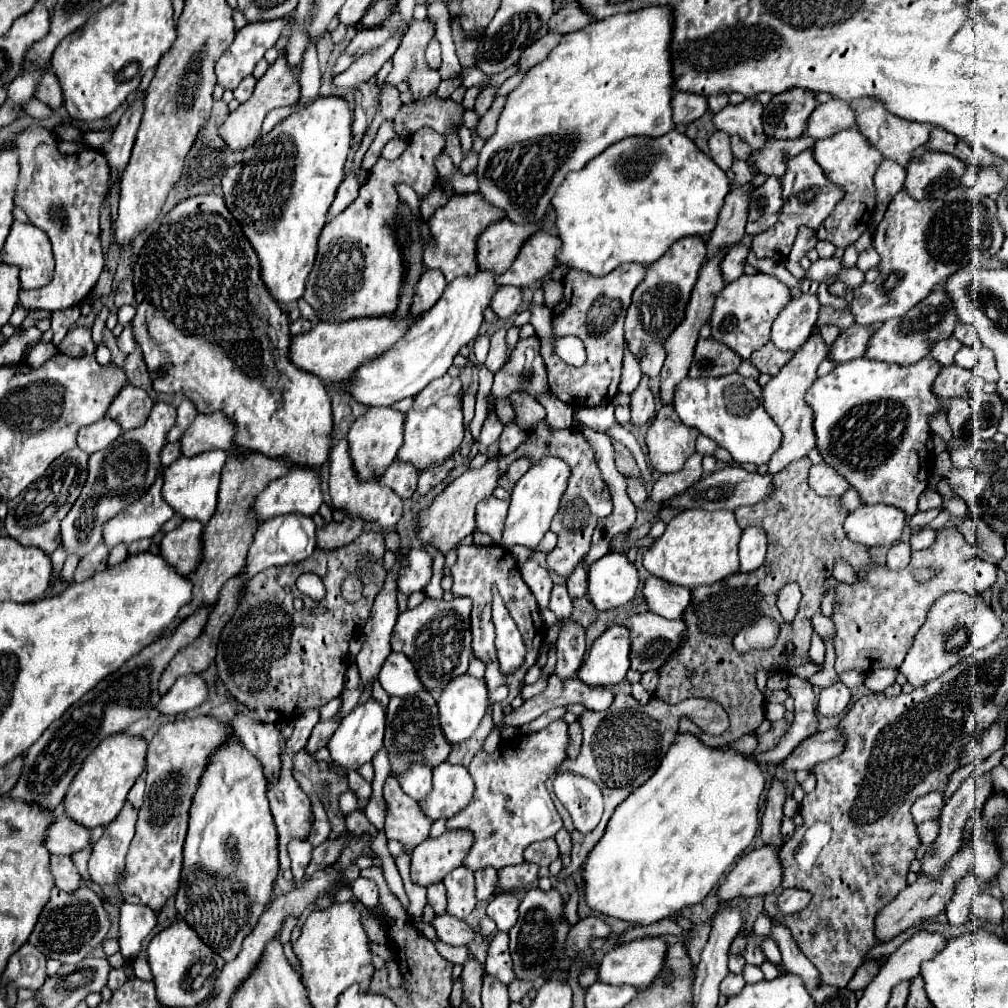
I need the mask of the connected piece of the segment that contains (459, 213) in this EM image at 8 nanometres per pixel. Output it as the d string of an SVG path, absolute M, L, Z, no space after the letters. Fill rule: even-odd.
M465 193L465 195L453 195L447 205L439 207L433 217L429 219L431 235L435 237L435 247L425 247L423 263L427 269L439 269L443 271L447 283L451 283L455 277L471 275L479 271L477 265L477 239L479 235L493 223L501 221L505 217L503 209L495 209L489 201L483 199L479 193Z

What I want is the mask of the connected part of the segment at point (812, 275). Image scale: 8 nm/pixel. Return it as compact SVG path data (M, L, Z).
M837 257L817 259L807 271L807 279L815 279L817 283L821 283L821 281L827 281L827 277L835 277L839 271L843 271L841 259L837 259Z

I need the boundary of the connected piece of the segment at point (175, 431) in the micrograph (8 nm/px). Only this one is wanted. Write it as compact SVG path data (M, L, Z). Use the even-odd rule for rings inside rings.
M183 399L181 401L181 405L177 407L177 423L175 423L175 427L167 433L167 441L171 443L171 441L179 441L181 439L181 435L185 433L185 429L187 429L187 425L191 425L191 421L197 417L197 407L193 405L193 401L189 401L189 399Z

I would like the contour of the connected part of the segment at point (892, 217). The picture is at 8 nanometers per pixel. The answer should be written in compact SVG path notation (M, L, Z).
M955 187L939 201L915 201L907 191L899 191L873 235L873 245L881 255L879 277L853 291L851 311L855 321L875 325L905 315L937 285L943 285L953 273L967 267L975 255L995 257L1003 239L997 203L991 197L973 195L967 187Z

